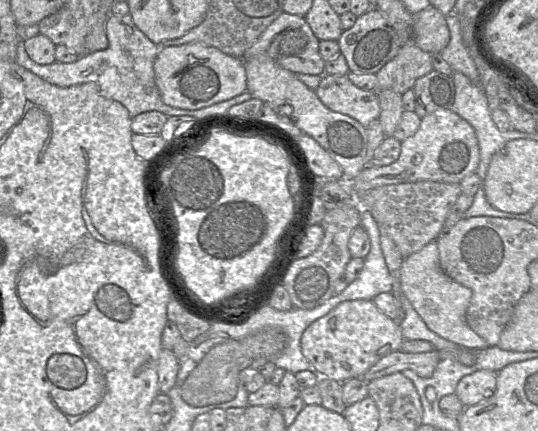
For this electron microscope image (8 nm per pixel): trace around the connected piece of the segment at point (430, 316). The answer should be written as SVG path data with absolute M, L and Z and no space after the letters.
M437 241L428 243L421 250L404 258L401 281L406 298L431 331L465 350L477 351L489 347L487 342L470 328L466 320L472 290L445 273L440 264Z

